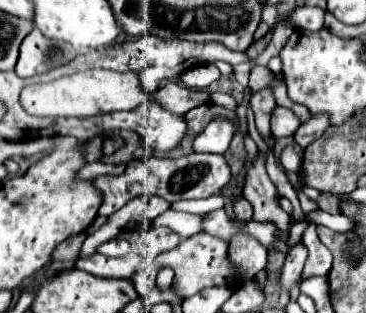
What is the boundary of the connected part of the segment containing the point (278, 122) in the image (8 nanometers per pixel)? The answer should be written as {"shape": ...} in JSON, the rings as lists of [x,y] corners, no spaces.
{"shape":[[[274,107],[272,109],[272,119],[270,119],[270,127],[274,137],[292,137],[294,131],[298,129],[300,119],[286,107]]]}

